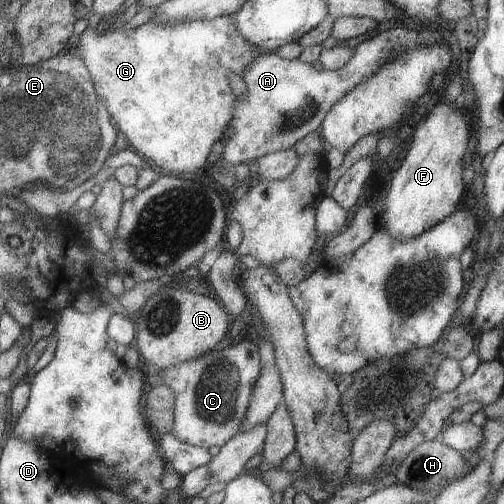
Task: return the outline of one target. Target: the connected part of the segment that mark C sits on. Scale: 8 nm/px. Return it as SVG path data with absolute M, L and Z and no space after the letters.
M247 337L219 351L209 351L175 366L150 370L153 380L173 390L173 430L171 434L187 444L209 448L223 446L233 438L249 408L251 390L261 370L257 345Z

